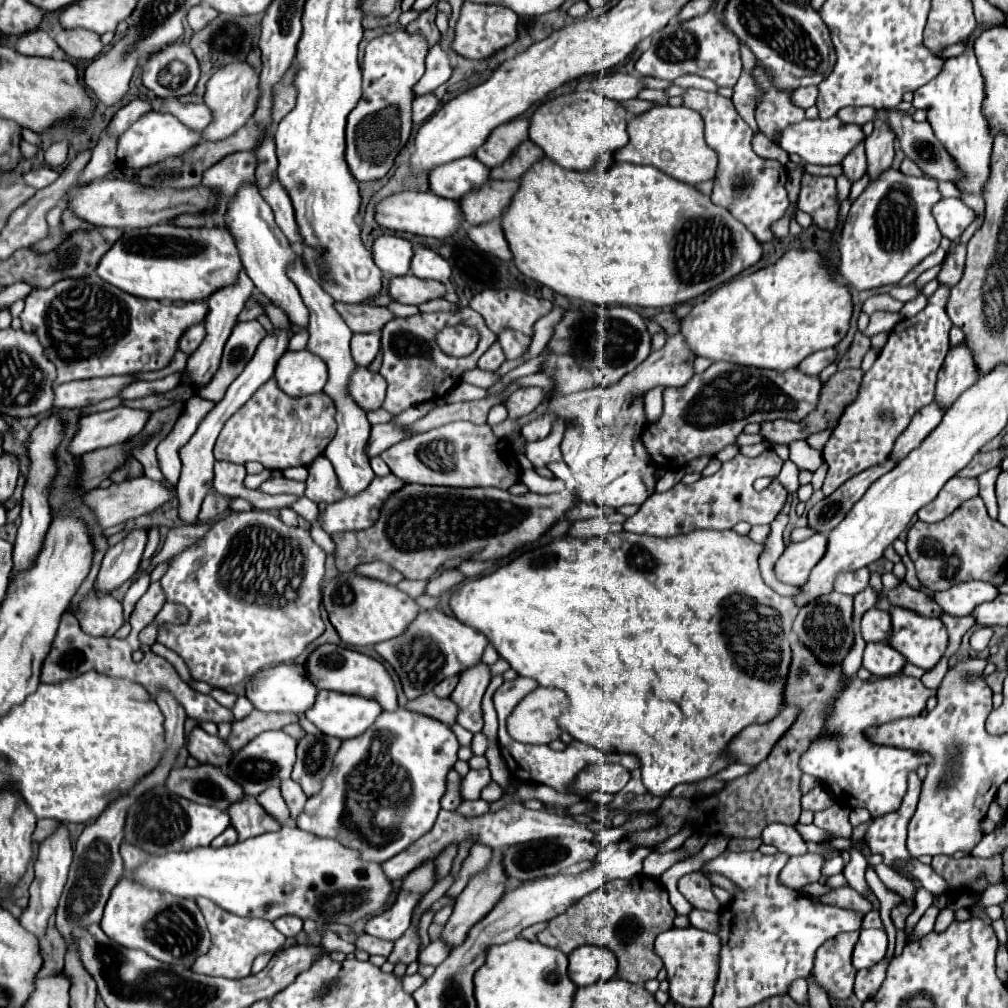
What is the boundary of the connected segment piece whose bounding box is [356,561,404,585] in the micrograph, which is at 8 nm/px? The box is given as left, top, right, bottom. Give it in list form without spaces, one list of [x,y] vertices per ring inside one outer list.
[[[364,563],[364,565],[358,565],[356,567],[356,573],[358,575],[364,575],[364,577],[372,577],[372,579],[380,579],[388,585],[396,585],[404,579],[404,575],[400,575],[396,569],[392,569],[388,563]]]

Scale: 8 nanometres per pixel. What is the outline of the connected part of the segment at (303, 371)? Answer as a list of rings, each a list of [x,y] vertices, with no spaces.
[[[286,351],[276,365],[278,387],[290,397],[304,397],[320,393],[326,385],[328,371],[318,355],[302,351]]]

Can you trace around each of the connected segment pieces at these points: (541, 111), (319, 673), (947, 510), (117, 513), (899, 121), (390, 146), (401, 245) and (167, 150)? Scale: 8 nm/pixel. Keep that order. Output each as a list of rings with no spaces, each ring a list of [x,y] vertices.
[[[574,91],[540,105],[530,117],[528,137],[560,167],[574,171],[592,169],[606,153],[614,153],[628,143],[626,109],[598,91]]]
[[[326,643],[326,645],[316,647],[310,653],[304,667],[308,671],[308,679],[312,679],[312,683],[318,689],[330,689],[330,691],[340,691],[340,693],[376,699],[384,711],[396,711],[398,709],[398,697],[396,697],[396,687],[394,687],[392,677],[388,675],[388,671],[384,669],[384,665],[380,661],[376,661],[364,653]]]
[[[952,477],[940,491],[940,495],[928,503],[928,507],[922,507],[918,511],[918,519],[926,523],[936,523],[944,517],[948,517],[954,509],[958,509],[964,501],[978,495],[978,483],[976,479],[960,479]]]
[[[138,477],[138,479],[128,479],[124,483],[114,483],[108,489],[94,489],[92,493],[88,493],[84,497],[84,501],[96,513],[102,527],[112,527],[112,525],[118,525],[122,521],[152,513],[154,509],[166,505],[174,497],[176,497],[174,487],[164,487],[160,481],[152,481],[148,477]]]
[[[878,111],[878,115],[888,117],[888,123],[896,133],[902,151],[906,157],[916,161],[924,175],[938,181],[956,179],[956,165],[952,163],[948,151],[944,151],[942,143],[936,139],[928,121],[916,123],[902,111]]]
[[[406,31],[384,33],[366,45],[362,97],[346,123],[346,163],[356,181],[374,181],[388,175],[396,155],[406,145],[412,129],[412,87],[424,75],[426,53],[426,39]]]
[[[382,235],[374,241],[372,255],[380,271],[390,273],[392,277],[400,277],[408,273],[414,251],[412,251],[412,243],[406,239],[396,235]]]
[[[150,111],[148,115],[140,117],[118,141],[116,157],[124,159],[120,165],[124,167],[150,167],[152,163],[160,163],[160,159],[170,159],[176,155],[184,155],[184,151],[190,151],[196,147],[196,143],[202,141],[202,135],[198,131],[190,131],[170,113]]]

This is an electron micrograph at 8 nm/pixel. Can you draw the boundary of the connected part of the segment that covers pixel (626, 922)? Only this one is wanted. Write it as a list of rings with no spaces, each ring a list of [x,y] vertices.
[[[636,875],[632,879],[606,881],[596,891],[584,895],[584,899],[570,905],[568,911],[554,917],[548,927],[538,933],[538,941],[564,953],[586,943],[606,947],[620,963],[616,975],[624,981],[642,985],[648,979],[656,979],[662,969],[662,961],[654,953],[654,939],[660,931],[672,929],[674,917],[676,913],[668,901],[664,885],[648,875]]]

